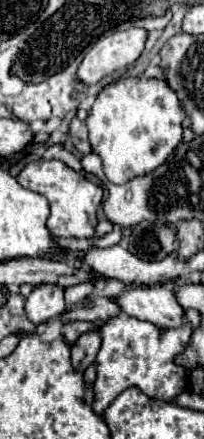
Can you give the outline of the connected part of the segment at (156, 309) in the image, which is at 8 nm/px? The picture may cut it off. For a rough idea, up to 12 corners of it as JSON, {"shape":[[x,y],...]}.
{"shape":[[169,288],[117,296],[125,314],[181,328],[185,312]]}

